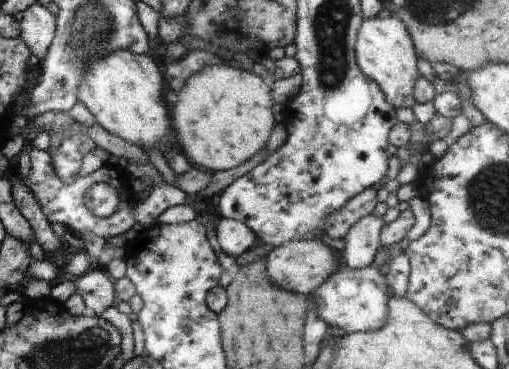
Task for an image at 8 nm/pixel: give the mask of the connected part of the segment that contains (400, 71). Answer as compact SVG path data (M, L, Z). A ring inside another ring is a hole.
M396 16L380 19L363 18L355 43L355 60L360 71L380 88L386 101L396 110L415 106L413 91L421 76L417 68L418 55L406 26Z

